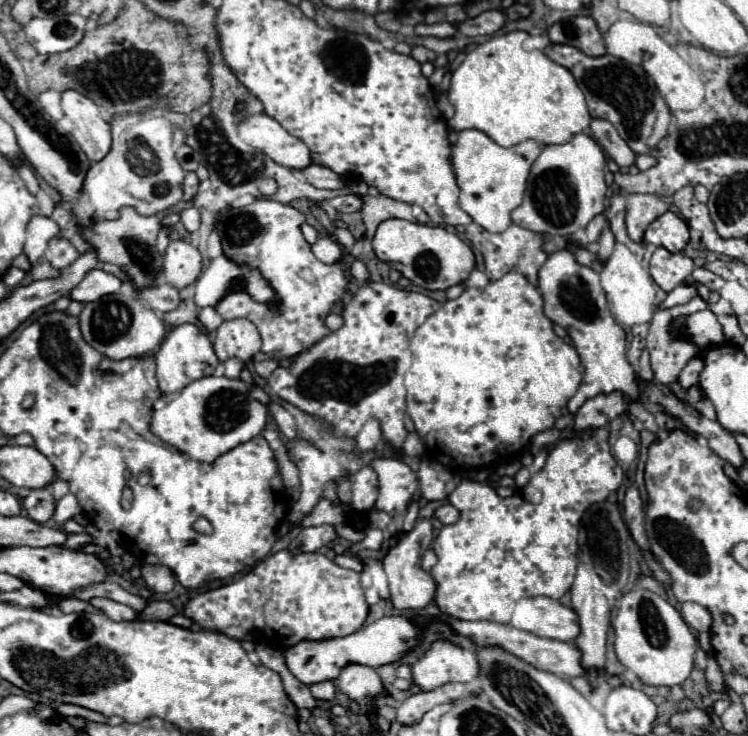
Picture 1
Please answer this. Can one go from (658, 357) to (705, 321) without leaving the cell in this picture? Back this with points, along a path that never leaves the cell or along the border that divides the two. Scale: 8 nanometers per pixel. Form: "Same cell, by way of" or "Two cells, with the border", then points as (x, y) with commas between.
Two cells, with the border (700, 350), (684, 329), (674, 329), (672, 325), (680, 317), (691, 316), (691, 314), (703, 310), (710, 310), (712, 313), (718, 314)

